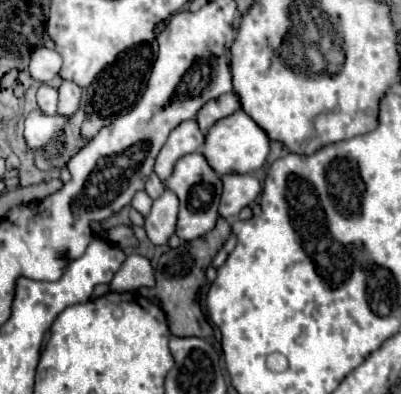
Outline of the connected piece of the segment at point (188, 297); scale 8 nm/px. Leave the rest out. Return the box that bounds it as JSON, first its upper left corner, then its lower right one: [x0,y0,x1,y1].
[139,218,231,338]

